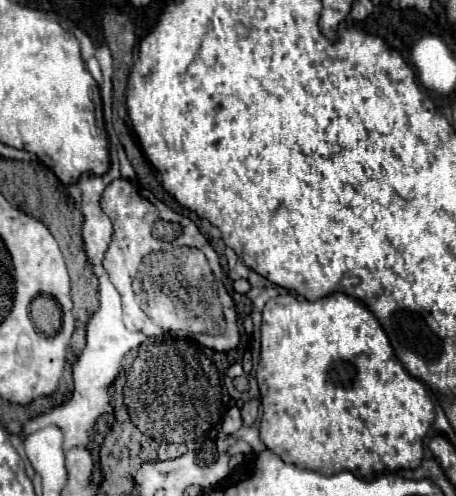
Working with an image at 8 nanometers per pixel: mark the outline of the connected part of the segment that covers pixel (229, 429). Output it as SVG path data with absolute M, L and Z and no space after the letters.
M232 407L232 409L226 413L226 419L224 419L224 423L222 423L222 431L230 435L230 433L236 433L240 427L242 427L240 409L238 409L238 407Z

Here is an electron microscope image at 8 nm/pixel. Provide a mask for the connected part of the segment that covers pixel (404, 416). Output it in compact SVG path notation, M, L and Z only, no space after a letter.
M292 293L270 299L262 311L262 353L260 353L256 379L258 379L258 387L262 395L262 411L264 411L262 421L260 421L260 439L284 463L310 469L310 471L318 471L322 475L334 475L346 469L346 471L352 471L360 479L374 479L376 475L396 473L400 469L416 469L420 465L422 451L424 451L422 447L424 435L428 433L434 421L434 405L424 385L418 379L410 377L404 371L404 367L398 363L398 357L394 355L394 349L390 347L390 341L386 339L386 333L382 331L374 315L366 307L362 307L362 303L358 303L358 299L350 299L348 295L342 295L342 293L336 293L332 297L314 301L314 303L306 299L302 301Z

